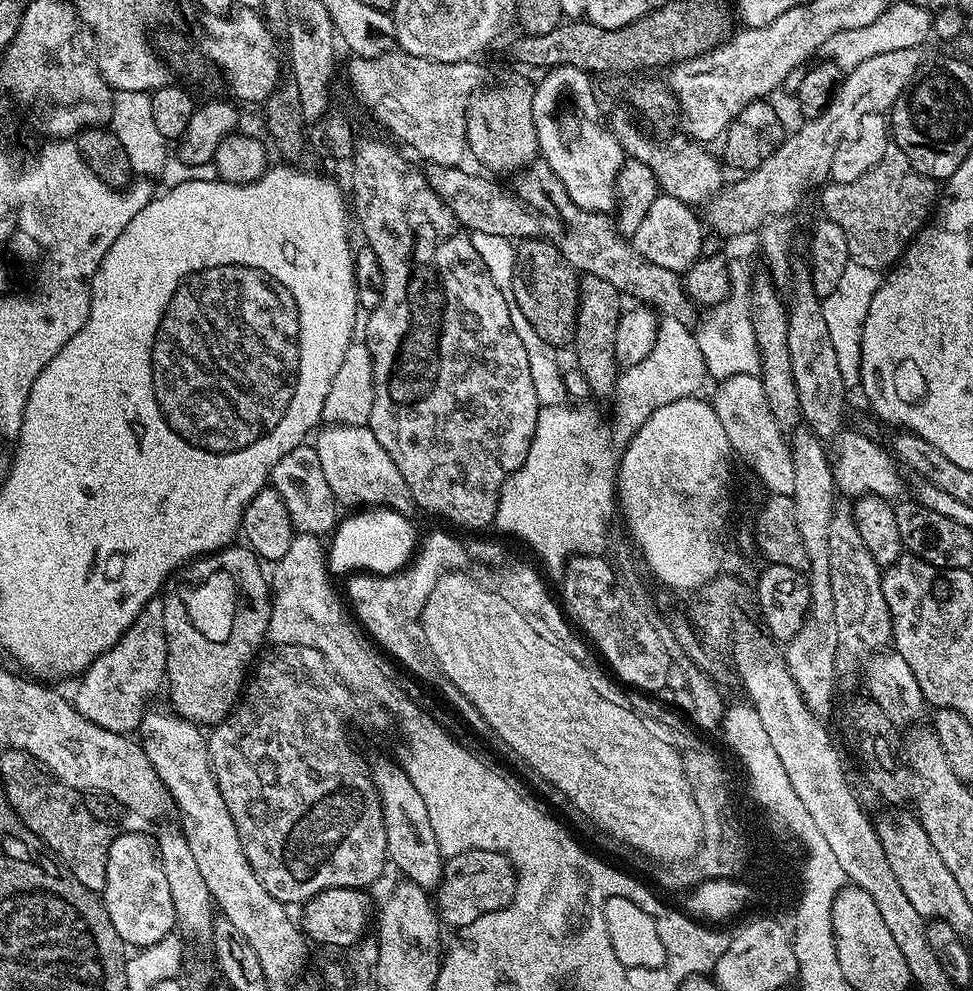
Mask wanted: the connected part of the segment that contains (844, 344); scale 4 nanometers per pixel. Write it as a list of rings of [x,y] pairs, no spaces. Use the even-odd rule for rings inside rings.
[[[848,263],[845,272],[842,274],[841,280],[838,282],[838,286],[834,286],[834,290],[830,290],[830,294],[823,297],[822,300],[822,318],[826,320],[826,327],[830,334],[830,343],[834,345],[834,355],[838,358],[838,367],[842,373],[842,382],[844,387],[849,390],[856,390],[860,388],[860,363],[862,362],[862,326],[866,326],[866,314],[870,314],[870,302],[874,302],[874,294],[878,294],[878,286],[882,279],[881,273],[875,268],[870,266],[858,266],[857,264]]]

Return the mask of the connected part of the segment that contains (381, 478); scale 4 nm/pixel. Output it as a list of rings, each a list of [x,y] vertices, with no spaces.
[[[338,424],[321,427],[319,432],[320,437],[314,440],[318,462],[322,466],[322,474],[326,474],[330,490],[341,505],[384,505],[403,513],[407,513],[413,507],[406,478],[402,478],[398,466],[394,466],[394,458],[390,458],[390,454],[382,450],[382,442],[374,438],[374,434],[367,426]]]

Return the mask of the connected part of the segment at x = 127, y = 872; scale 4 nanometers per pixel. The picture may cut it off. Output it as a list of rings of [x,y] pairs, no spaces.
[[[124,832],[121,836],[120,833],[113,835],[110,854],[106,858],[106,886],[102,893],[102,899],[106,914],[110,914],[110,922],[114,926],[114,930],[118,930],[118,938],[122,938],[125,945],[139,950],[146,946],[154,946],[154,942],[162,942],[162,938],[173,935],[174,929],[177,927],[176,915],[174,914],[174,898],[170,898],[170,885],[166,883],[166,874],[162,871],[162,862],[156,849],[156,841],[151,835],[147,836],[144,832]]]

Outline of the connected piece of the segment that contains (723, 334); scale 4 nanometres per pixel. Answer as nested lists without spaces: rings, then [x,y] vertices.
[[[732,260],[729,263],[729,287],[728,296],[723,302],[713,305],[709,312],[697,323],[695,334],[699,349],[702,351],[703,362],[707,375],[714,377],[714,380],[721,381],[734,374],[757,375],[760,372],[760,348],[757,346],[757,338],[753,330],[752,322],[752,270],[740,260]]]

